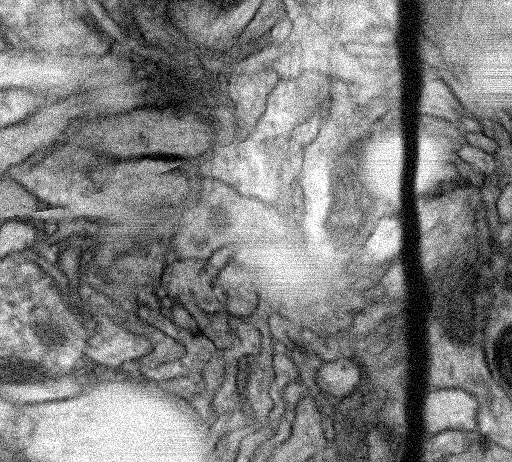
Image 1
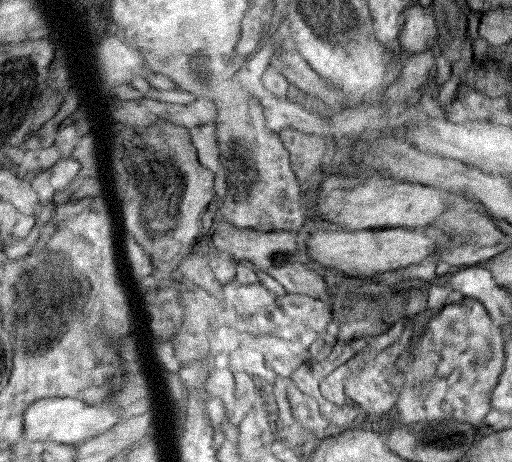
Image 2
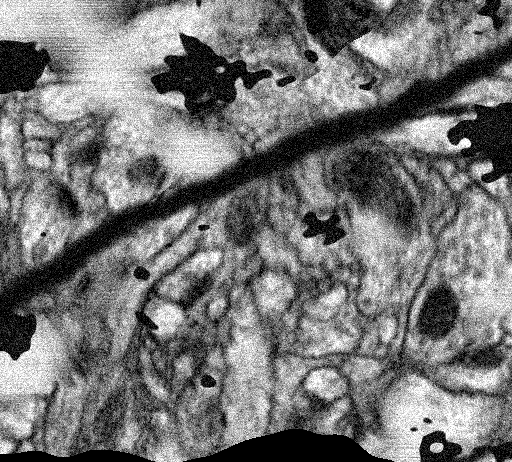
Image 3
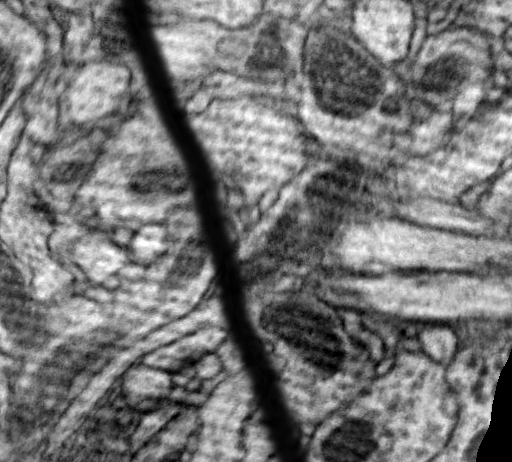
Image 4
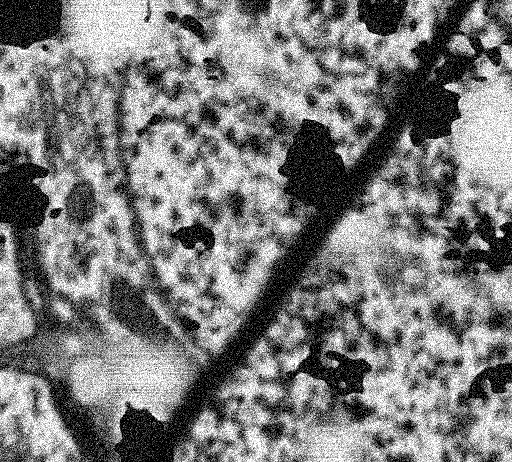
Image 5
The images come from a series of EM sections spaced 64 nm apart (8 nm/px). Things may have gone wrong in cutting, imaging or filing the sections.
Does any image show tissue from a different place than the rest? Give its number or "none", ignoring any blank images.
5

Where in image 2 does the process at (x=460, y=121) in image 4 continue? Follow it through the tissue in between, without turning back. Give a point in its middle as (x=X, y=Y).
(x=500, y=25)

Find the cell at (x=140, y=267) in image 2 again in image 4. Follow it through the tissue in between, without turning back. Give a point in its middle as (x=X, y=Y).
(x=150, y=244)

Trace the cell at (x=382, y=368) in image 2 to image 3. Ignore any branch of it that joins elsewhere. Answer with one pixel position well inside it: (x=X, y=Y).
(x=387, y=331)

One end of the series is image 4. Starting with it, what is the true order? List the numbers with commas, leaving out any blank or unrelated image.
4, 3, 1, 2

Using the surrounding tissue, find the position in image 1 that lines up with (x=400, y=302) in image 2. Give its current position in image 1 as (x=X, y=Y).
(x=86, y=262)

